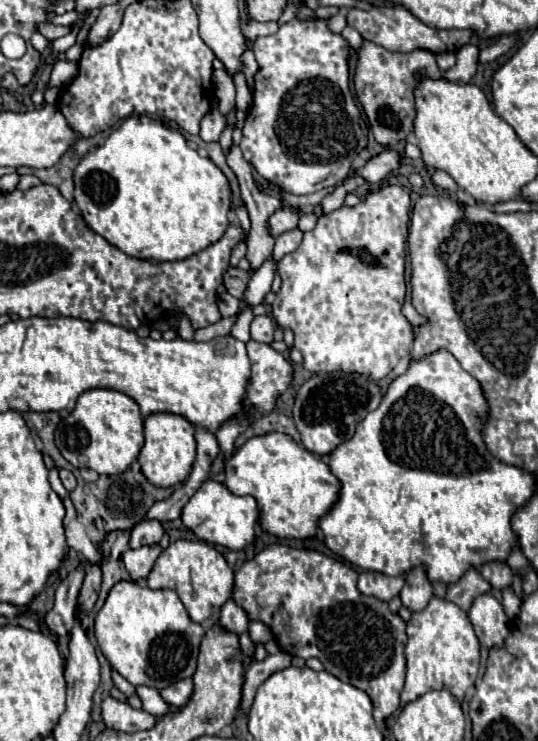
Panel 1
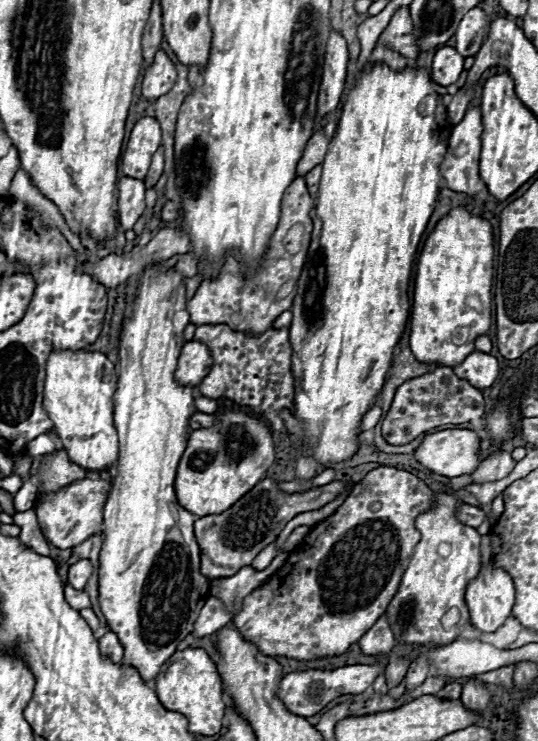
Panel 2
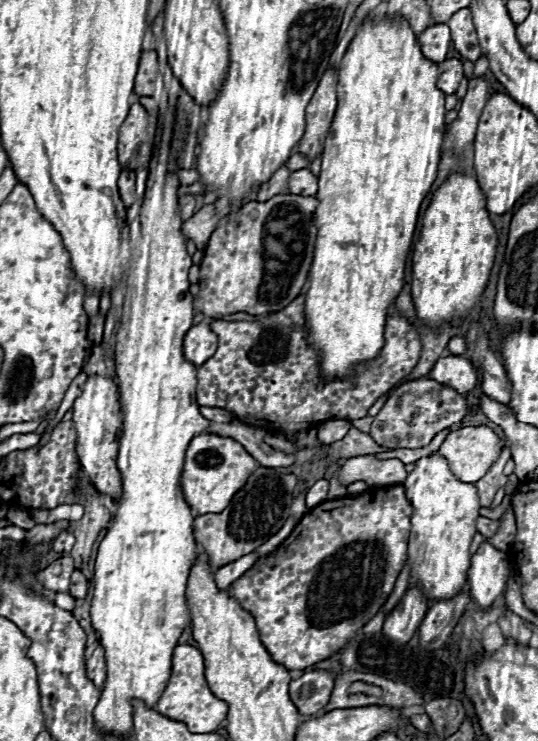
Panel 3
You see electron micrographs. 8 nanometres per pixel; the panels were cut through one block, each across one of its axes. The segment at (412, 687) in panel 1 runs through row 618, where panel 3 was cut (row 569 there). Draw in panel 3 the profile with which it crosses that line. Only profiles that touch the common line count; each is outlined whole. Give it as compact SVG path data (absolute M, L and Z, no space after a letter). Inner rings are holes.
M436 452L428 458L420 458L402 486L406 488L406 496L414 506L408 544L408 586L418 586L428 604L454 598L464 588L466 572L470 568L470 542L476 534L474 522L480 510L476 488L474 484L456 480L456 476L450 472L448 460Z

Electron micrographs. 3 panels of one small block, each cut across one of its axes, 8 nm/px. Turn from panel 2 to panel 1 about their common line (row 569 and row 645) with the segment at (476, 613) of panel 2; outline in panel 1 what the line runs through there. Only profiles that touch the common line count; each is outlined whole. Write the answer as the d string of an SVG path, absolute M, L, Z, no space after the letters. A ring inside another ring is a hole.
M480 594L472 608L468 610L468 618L476 630L476 636L482 646L502 646L508 636L508 618L504 614L502 604L492 594Z

